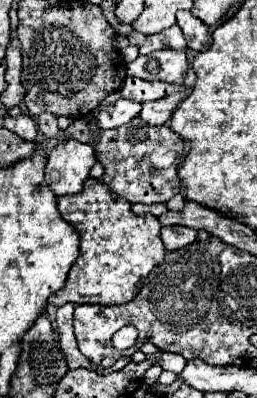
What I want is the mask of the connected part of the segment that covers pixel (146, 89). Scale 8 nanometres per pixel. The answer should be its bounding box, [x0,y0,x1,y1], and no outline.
[121,77,185,103]

